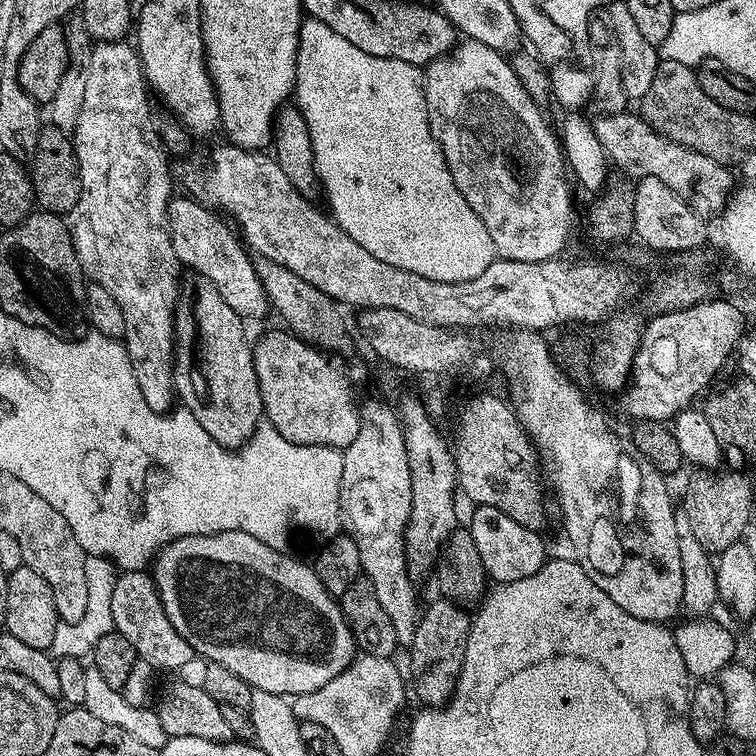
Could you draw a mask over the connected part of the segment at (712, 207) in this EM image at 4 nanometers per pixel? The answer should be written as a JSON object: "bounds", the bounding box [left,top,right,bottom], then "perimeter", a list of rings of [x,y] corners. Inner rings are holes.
{"bounds":[594,111,734,220],"perimeter":[[[631,111],[610,112],[597,115],[594,129],[598,142],[604,147],[613,169],[619,170],[633,181],[642,178],[658,178],[669,190],[672,190],[684,204],[689,206],[698,217],[711,220],[719,217],[734,190],[732,184],[733,169],[706,158],[692,148],[671,141],[670,138],[655,132],[644,118]]]}

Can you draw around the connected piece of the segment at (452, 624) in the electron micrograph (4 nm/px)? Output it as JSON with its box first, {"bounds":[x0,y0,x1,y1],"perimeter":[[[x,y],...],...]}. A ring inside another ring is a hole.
{"bounds":[410,598,472,708],"perimeter":[[[436,598],[436,601],[428,609],[419,613],[416,622],[416,632],[412,635],[410,651],[412,651],[412,676],[410,672],[410,684],[416,687],[416,696],[421,705],[430,708],[443,708],[452,699],[456,689],[456,680],[460,677],[462,662],[466,658],[466,642],[472,629],[472,616],[461,605],[453,600]]]}

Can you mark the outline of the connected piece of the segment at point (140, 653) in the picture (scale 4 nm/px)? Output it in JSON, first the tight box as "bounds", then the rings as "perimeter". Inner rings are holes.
{"bounds":[110,571,194,670],"perimeter":[[[121,571],[117,575],[114,582],[114,595],[110,598],[110,614],[112,615],[113,629],[120,632],[122,638],[126,638],[126,642],[130,642],[130,646],[134,646],[137,657],[152,665],[153,669],[172,668],[172,670],[178,670],[184,663],[190,662],[190,658],[194,654],[190,642],[186,642],[186,638],[182,638],[182,634],[178,634],[178,630],[174,630],[174,626],[170,626],[170,618],[166,618],[164,604],[160,600],[160,595],[156,593],[156,585],[152,583],[151,575],[147,571]]]}

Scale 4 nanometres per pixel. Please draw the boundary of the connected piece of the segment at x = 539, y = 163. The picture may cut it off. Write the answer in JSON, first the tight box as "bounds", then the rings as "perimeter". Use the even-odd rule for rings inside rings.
{"bounds":[422,39,576,262],"perimeter":[[[461,39],[451,52],[432,60],[423,69],[422,97],[426,102],[428,131],[434,134],[436,145],[442,150],[453,187],[466,198],[470,210],[482,218],[482,226],[486,226],[486,234],[494,242],[497,257],[514,262],[559,257],[576,216],[562,145],[557,133],[552,133],[544,121],[541,107],[526,94],[505,53],[477,40]]]}

